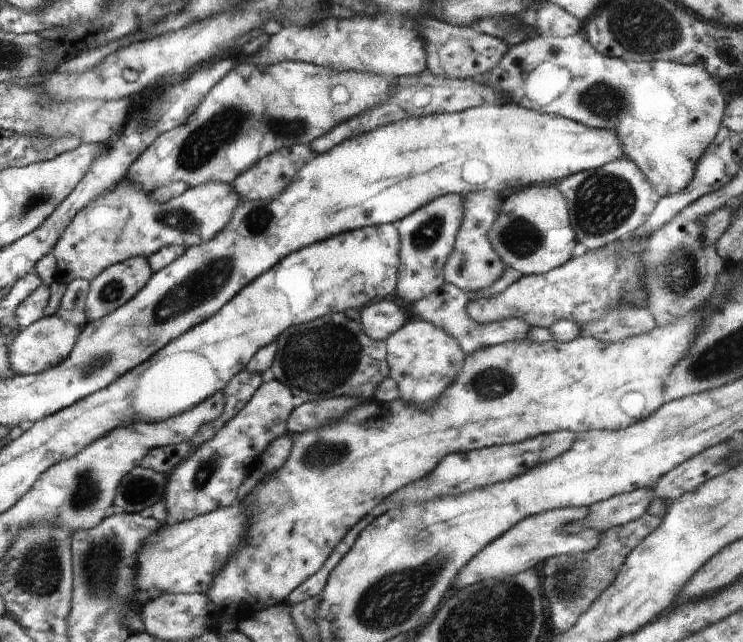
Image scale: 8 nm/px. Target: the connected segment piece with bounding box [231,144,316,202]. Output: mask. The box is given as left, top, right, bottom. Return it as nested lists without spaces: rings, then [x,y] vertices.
[[[307,144],[282,147],[274,154],[265,156],[260,162],[239,174],[231,182],[232,188],[241,200],[249,200],[250,202],[257,200],[272,201],[278,195],[283,194],[283,190],[290,184],[294,175],[315,156],[316,152]]]

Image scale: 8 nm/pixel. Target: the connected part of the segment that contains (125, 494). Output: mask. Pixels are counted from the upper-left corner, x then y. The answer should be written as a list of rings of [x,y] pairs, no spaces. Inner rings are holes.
[[[138,465],[122,477],[117,502],[124,513],[139,513],[164,498],[166,476]]]

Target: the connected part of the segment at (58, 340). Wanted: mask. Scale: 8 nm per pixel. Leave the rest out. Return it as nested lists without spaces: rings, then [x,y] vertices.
[[[46,315],[21,330],[10,345],[10,366],[16,375],[33,375],[53,366],[58,366],[68,358],[76,344],[80,328],[64,322],[59,316]]]

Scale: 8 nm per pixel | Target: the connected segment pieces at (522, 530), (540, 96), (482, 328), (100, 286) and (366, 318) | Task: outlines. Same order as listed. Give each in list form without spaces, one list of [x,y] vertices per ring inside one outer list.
[[[562,507],[523,518],[502,536],[486,545],[460,570],[456,579],[458,586],[453,589],[463,589],[484,579],[506,578],[506,575],[514,576],[525,570],[533,569],[536,564],[555,556],[585,553],[592,550],[597,547],[600,540],[601,533],[597,530],[584,529],[577,534],[562,532],[565,524],[584,518],[588,511],[589,507]]]
[[[583,32],[567,37],[534,36],[510,46],[503,59],[478,81],[500,89],[508,102],[560,115],[587,127],[615,130],[624,156],[638,166],[661,197],[679,193],[690,184],[700,157],[720,130],[727,102],[718,88],[720,80],[711,77],[702,64],[625,61],[606,56],[586,40]]]
[[[506,267],[502,276],[490,288],[471,293],[464,292],[453,284],[444,283],[436,292],[429,294],[426,298],[416,301],[413,304],[414,314],[423,321],[445,330],[458,342],[465,355],[475,353],[478,349],[486,346],[491,347],[502,343],[506,344],[524,340],[527,338],[527,332],[531,329],[531,326],[524,319],[508,317],[499,321],[494,320],[488,323],[481,323],[467,313],[468,303],[476,300],[476,298],[495,298],[495,296],[502,294],[508,286],[522,278],[523,275],[522,272],[518,272],[514,268]]]
[[[146,257],[113,264],[89,281],[85,300],[88,321],[95,321],[126,304],[150,280],[153,270]]]
[[[394,300],[372,302],[360,311],[363,331],[375,341],[385,341],[406,324],[406,314]]]

